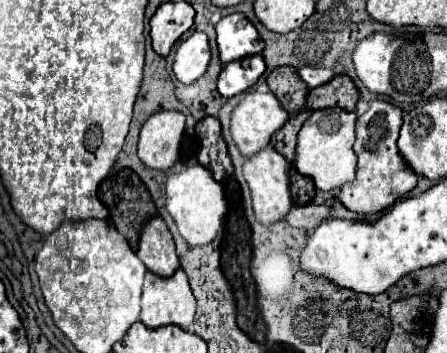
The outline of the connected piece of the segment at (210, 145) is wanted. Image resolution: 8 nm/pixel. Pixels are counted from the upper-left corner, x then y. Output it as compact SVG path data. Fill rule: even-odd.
M205 116L201 122L197 122L195 132L201 138L201 150L199 150L197 162L207 170L211 170L217 182L223 182L225 178L233 176L233 164L227 154L227 146L221 138L219 120Z

